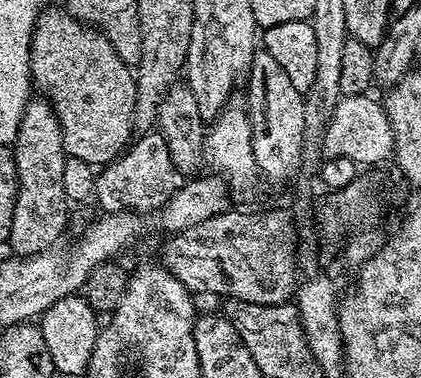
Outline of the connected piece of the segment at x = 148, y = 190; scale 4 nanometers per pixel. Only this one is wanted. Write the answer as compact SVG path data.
M146 132L135 137L128 149L119 154L113 162L101 167L94 190L98 193L98 202L103 211L137 210L149 211L149 206L157 207L167 202L176 189L176 171L172 156L168 156L168 144L164 144L162 135L157 132Z

